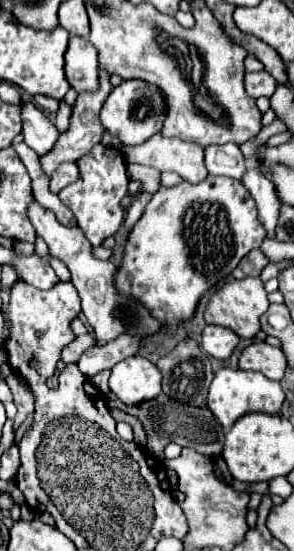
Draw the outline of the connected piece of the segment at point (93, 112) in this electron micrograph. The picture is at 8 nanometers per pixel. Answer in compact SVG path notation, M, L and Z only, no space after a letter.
M101 71L101 87L93 95L79 95L71 115L71 127L67 133L61 133L57 139L57 147L41 163L45 163L45 173L51 175L61 163L77 161L85 153L89 153L97 143L101 143L103 127L99 121L99 109L105 97L111 93L109 77Z

